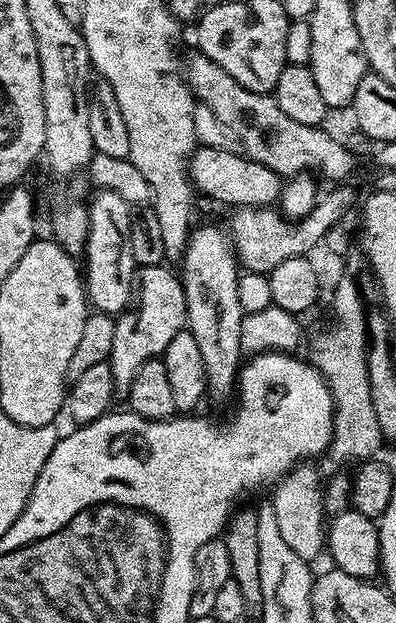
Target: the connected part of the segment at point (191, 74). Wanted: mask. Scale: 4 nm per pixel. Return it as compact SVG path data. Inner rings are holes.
M198 49L192 51L192 55L185 59L185 78L191 94L202 106L213 109L217 121L239 138L246 158L273 169L281 177L292 177L320 167L324 177L332 179L332 184L339 185L350 180L347 178L355 171L355 155L348 144L338 143L329 137L322 126L310 127L301 125L301 121L293 121L293 117L281 113L277 101L270 94L262 95L245 89L245 85L229 77L217 61L205 57Z

